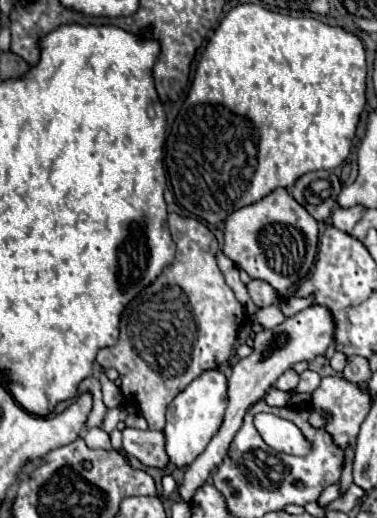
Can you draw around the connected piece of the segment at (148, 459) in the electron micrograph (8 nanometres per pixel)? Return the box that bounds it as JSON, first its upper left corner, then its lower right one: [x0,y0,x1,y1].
[123,430,169,470]

